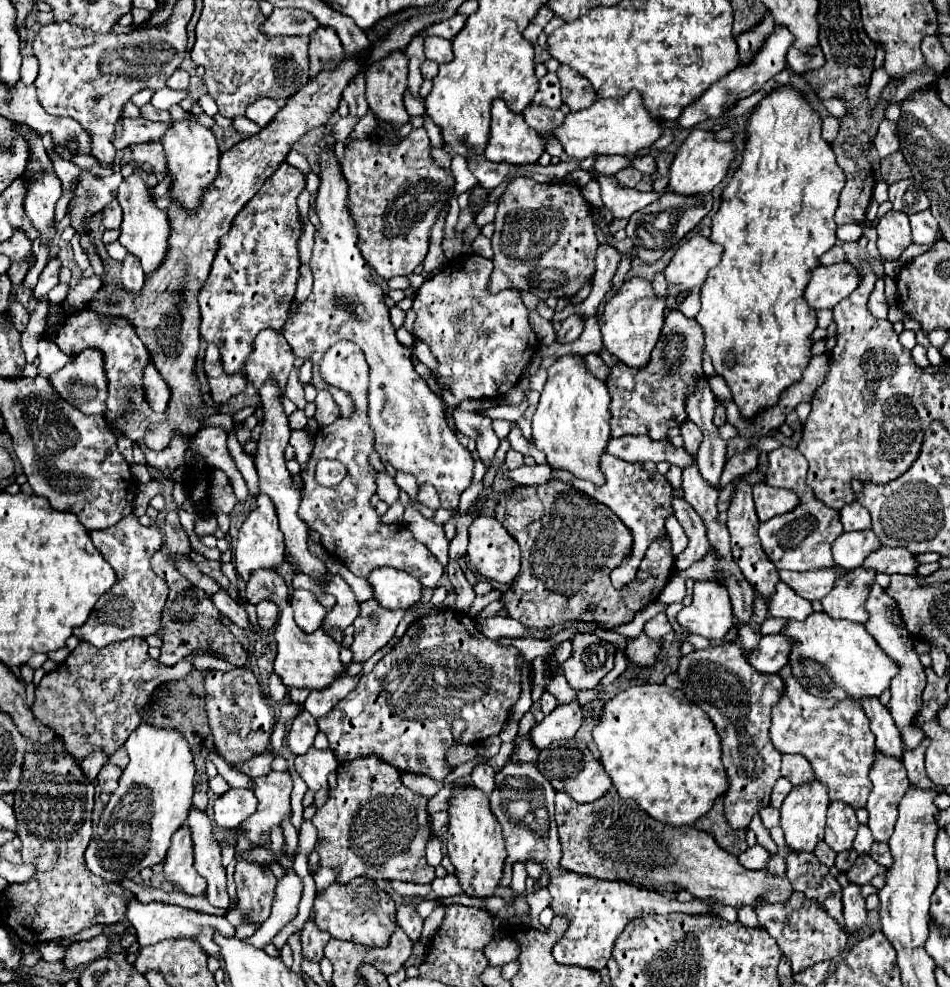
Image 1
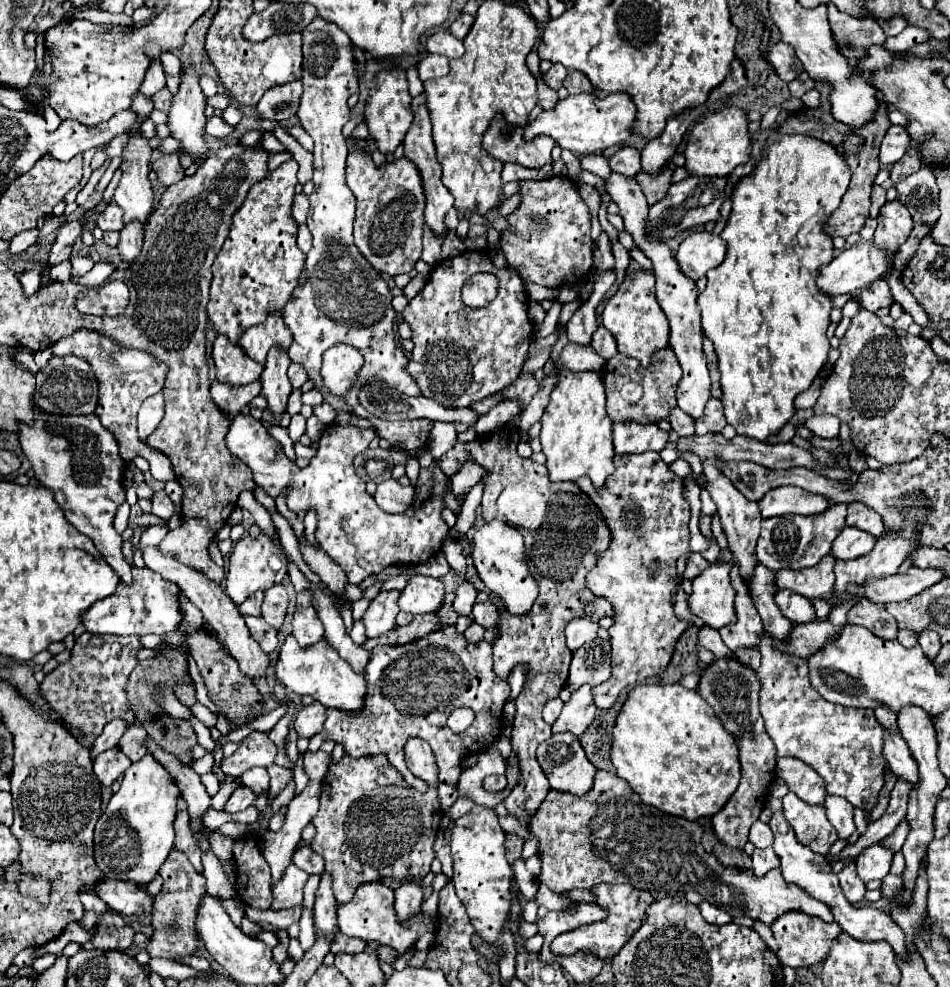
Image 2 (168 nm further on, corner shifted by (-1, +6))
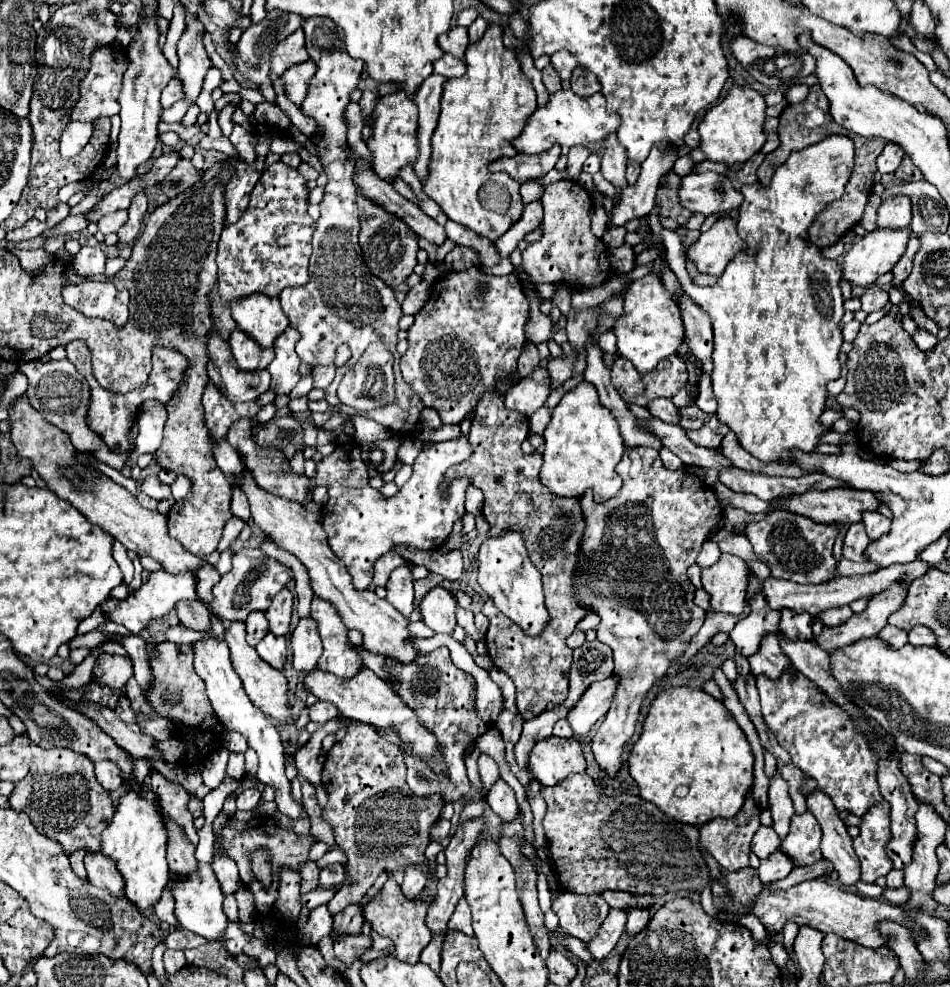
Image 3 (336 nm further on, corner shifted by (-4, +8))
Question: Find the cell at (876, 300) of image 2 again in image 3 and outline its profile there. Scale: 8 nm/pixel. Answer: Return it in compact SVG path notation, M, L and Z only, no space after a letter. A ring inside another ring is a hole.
M871 286L865 290L865 294L861 296L861 302L863 302L863 312L875 312L875 310L881 310L889 304L889 294L877 286Z

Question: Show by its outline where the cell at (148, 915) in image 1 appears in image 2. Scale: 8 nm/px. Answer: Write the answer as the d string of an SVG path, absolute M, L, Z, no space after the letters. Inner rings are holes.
M102 878L94 888L96 888L98 898L102 898L108 904L108 908L112 908L124 916L142 914L142 920L140 920L142 924L152 922L152 902L154 900L150 898L150 894L146 894L138 886L134 886L134 882Z

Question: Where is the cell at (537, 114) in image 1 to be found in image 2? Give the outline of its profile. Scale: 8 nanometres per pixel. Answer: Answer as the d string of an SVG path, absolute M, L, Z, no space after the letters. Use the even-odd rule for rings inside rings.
M538 78L538 106L542 106L544 110L554 108L558 102L558 94L556 90L550 90L542 78Z

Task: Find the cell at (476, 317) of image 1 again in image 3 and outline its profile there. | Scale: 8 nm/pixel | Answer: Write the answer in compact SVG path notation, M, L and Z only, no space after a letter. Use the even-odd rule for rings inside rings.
M479 266L461 272L449 272L449 278L437 280L425 306L413 316L415 322L407 332L409 350L401 356L401 374L421 398L421 402L441 414L443 424L459 424L481 400L483 394L495 392L497 380L517 370L517 360L527 342L525 326L529 316L529 302L523 294L517 274L491 276L481 272ZM485 282L489 288L485 294L477 294L477 284Z

